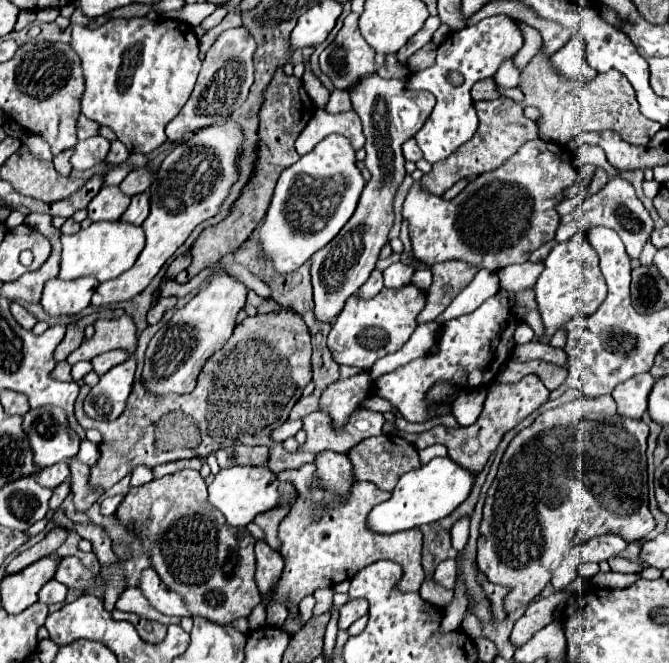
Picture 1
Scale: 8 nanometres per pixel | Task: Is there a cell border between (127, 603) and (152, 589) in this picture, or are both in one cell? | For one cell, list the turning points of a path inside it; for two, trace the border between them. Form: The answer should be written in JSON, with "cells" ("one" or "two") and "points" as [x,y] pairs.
{"cells":"two","points":[[139,587],[147,601],[157,611],[166,616],[181,618]]}

